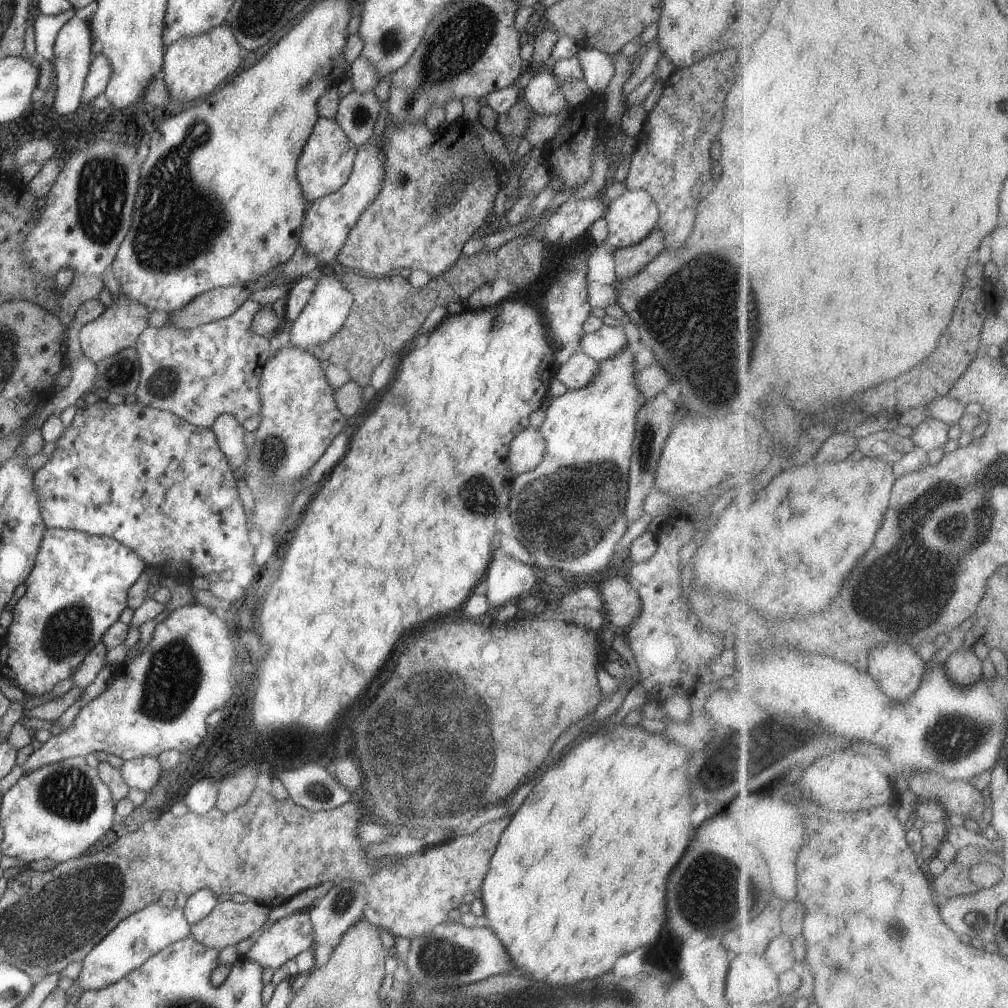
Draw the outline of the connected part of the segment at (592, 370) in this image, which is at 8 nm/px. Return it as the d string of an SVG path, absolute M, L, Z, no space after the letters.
M578 350L566 363L559 366L555 378L568 389L576 390L590 384L590 380L596 378L596 372L600 372L598 368L596 360L592 360L582 350Z

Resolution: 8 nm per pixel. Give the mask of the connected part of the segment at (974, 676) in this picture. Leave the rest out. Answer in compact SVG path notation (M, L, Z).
M974 646L963 647L947 659L948 674L960 686L974 686L985 676L984 661L976 654Z

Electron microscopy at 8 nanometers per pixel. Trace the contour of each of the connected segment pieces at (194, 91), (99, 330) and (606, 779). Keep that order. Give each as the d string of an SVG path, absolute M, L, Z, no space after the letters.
M226 24L211 28L202 36L183 36L174 44L165 47L161 77L170 98L190 104L200 96L214 92L226 78L230 78L238 70L242 62L240 50L242 48L236 42L232 28L228 28Z
M111 272L101 279L104 286L109 287L114 296L113 303L96 320L82 325L80 330L82 353L95 363L109 356L114 356L126 348L134 347L137 338L149 327L149 318L152 314L150 308L146 308L146 304L140 304L138 300L130 299L124 295L118 276Z
M621 723L611 729L605 725L596 730L588 729L587 735L588 737L583 738L568 754L559 757L541 772L540 781L532 788L523 804L516 808L510 824L502 833L491 856L488 874L480 886L486 912L481 924L496 932L512 964L524 968L522 974L525 973L528 978L536 982L546 982L550 986L567 986L582 980L598 978L610 972L620 956L656 940L666 922L666 878L672 872L672 868L680 862L682 854L692 842L689 838L690 832L694 832L694 826L690 822L694 806L688 796L690 784L686 776L688 754L682 748L678 748L670 740L664 742L666 738L662 736L662 731L648 732L641 725Z

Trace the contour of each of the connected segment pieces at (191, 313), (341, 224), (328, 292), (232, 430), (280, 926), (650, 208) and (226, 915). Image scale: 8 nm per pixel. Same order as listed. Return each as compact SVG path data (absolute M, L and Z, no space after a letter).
M247 285L218 287L199 294L178 312L172 312L169 320L172 326L192 330L224 317L230 316L251 296Z
M378 138L376 142L376 145L366 143L364 146L357 147L352 174L346 184L340 190L315 200L304 214L299 242L312 256L316 256L321 267L335 265L336 256L342 250L350 230L380 192L384 165L380 149L381 141Z
M339 273L331 276L317 274L316 286L314 286L312 294L309 296L308 304L305 304L304 310L302 310L300 316L296 317L292 328L289 330L290 346L309 351L322 344L322 342L328 342L342 328L352 304L354 304L354 296L340 282Z
M223 414L216 418L216 424L212 424L211 429L235 477L247 479L246 462L248 462L249 447L244 443L246 433L244 427L232 414Z
M308 910L294 912L264 930L244 958L258 962L263 969L277 970L300 952L308 952L314 944Z
M626 190L610 201L604 214L609 244L614 250L636 246L657 228L659 210L647 192Z
M231 900L221 902L204 920L191 925L191 934L200 944L221 951L264 928L270 910L271 907L253 900L244 903Z

